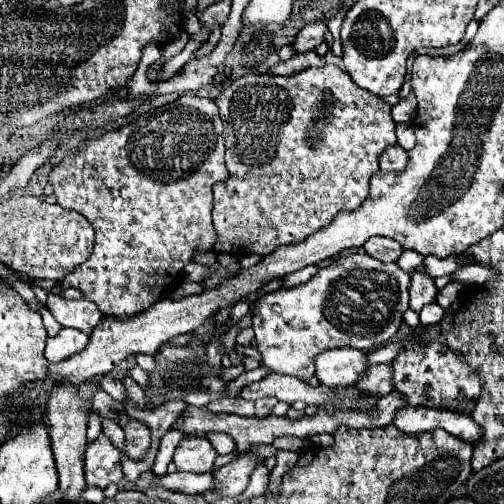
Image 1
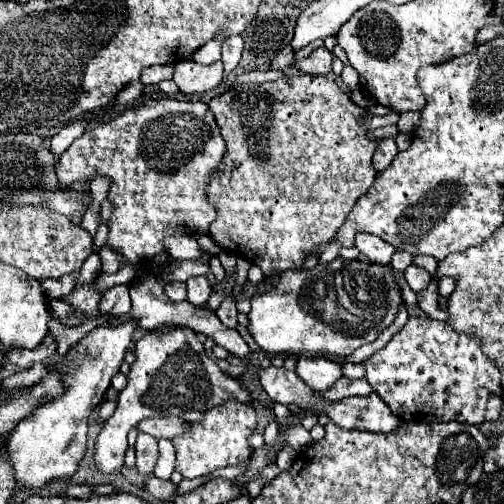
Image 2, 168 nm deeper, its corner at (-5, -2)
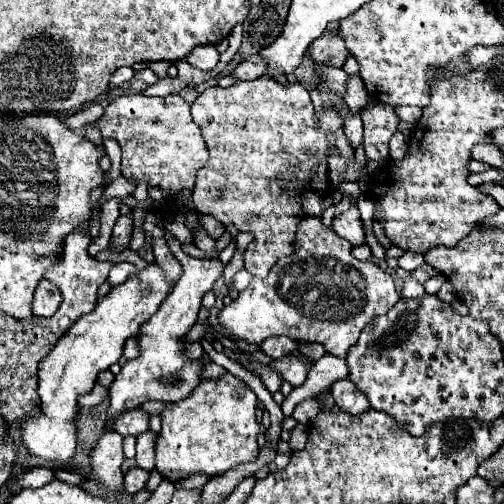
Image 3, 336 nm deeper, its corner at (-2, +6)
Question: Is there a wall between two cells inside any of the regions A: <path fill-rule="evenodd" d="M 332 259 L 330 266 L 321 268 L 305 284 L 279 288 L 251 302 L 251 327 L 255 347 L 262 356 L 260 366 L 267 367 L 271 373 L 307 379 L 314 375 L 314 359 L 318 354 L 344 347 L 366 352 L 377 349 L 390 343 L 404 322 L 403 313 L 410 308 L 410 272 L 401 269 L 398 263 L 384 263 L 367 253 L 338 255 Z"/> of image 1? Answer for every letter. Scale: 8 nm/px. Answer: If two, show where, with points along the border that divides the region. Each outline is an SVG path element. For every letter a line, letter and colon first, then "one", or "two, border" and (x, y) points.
A: one

